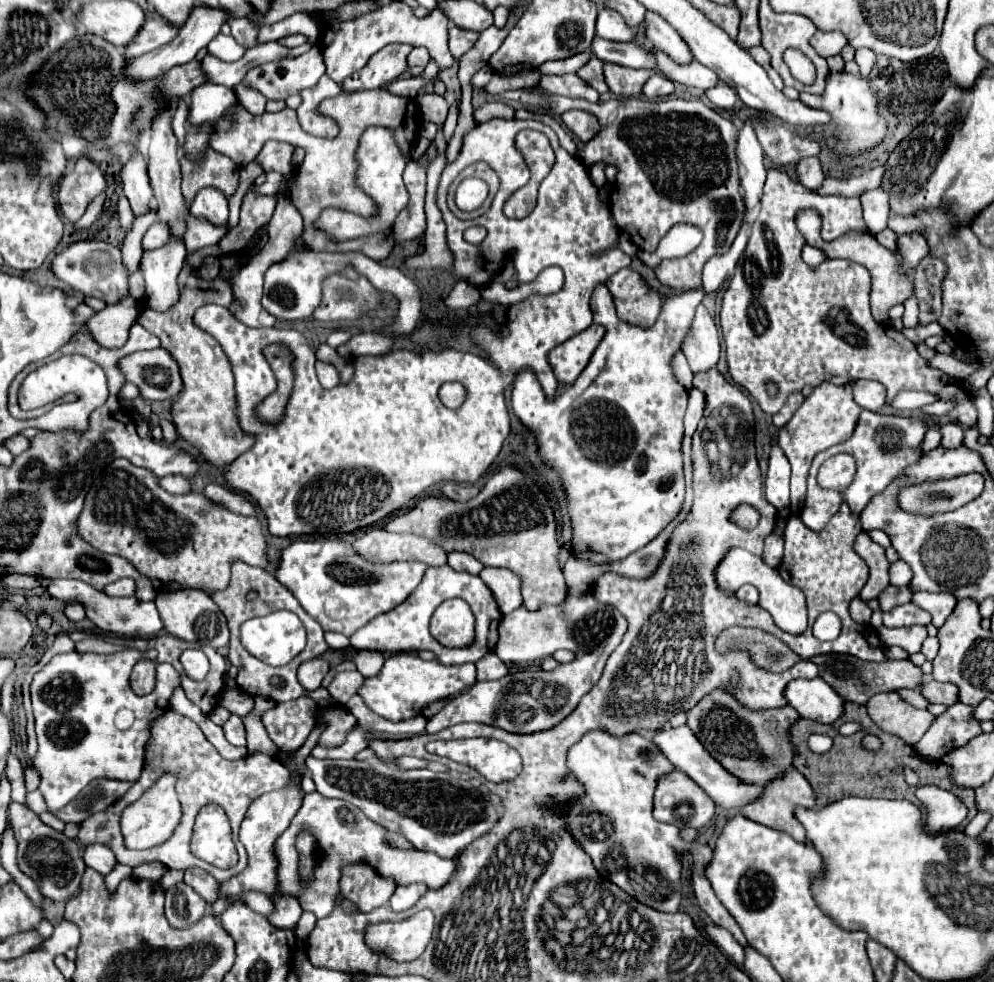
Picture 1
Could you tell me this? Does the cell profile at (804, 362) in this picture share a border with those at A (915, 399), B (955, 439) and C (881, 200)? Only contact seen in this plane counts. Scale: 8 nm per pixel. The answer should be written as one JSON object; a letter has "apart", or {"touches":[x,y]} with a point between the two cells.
{"A":{"touches":[913,390]},"B":{"touches":[958,424]},"C":{"touches":[862,214]}}

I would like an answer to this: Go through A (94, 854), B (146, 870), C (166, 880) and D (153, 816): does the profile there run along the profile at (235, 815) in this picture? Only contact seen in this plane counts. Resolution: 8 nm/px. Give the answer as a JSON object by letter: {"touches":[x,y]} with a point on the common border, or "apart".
{"A":{"touches":[97,842]},"B":{"touches":[152,861]},"C":{"touches":[175,869]},"D":{"touches":[138,799]}}

